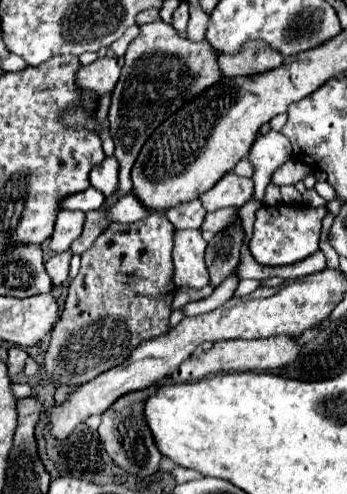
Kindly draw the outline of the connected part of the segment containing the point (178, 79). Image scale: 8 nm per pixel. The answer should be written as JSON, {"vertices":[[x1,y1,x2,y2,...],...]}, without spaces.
{"vertices":[[154,21,140,25,138,37,128,45,122,65,122,75,118,79,118,85,112,93,112,105,108,111,110,119,110,133,116,145,116,159,120,163,120,187,114,197,108,197,102,205,102,209,94,209,86,213,84,231,75,239,70,250,73,255,82,255,90,245,96,241,102,231,108,229,110,219,106,217,106,209,114,205,120,197,128,195,132,191,130,171,134,167,134,161,146,143,146,139,154,133,154,129,172,113,176,113,186,101,200,95,204,89,214,85,222,73,216,65,216,51,214,47,204,41,190,41,180,37,172,25,164,21]]}

